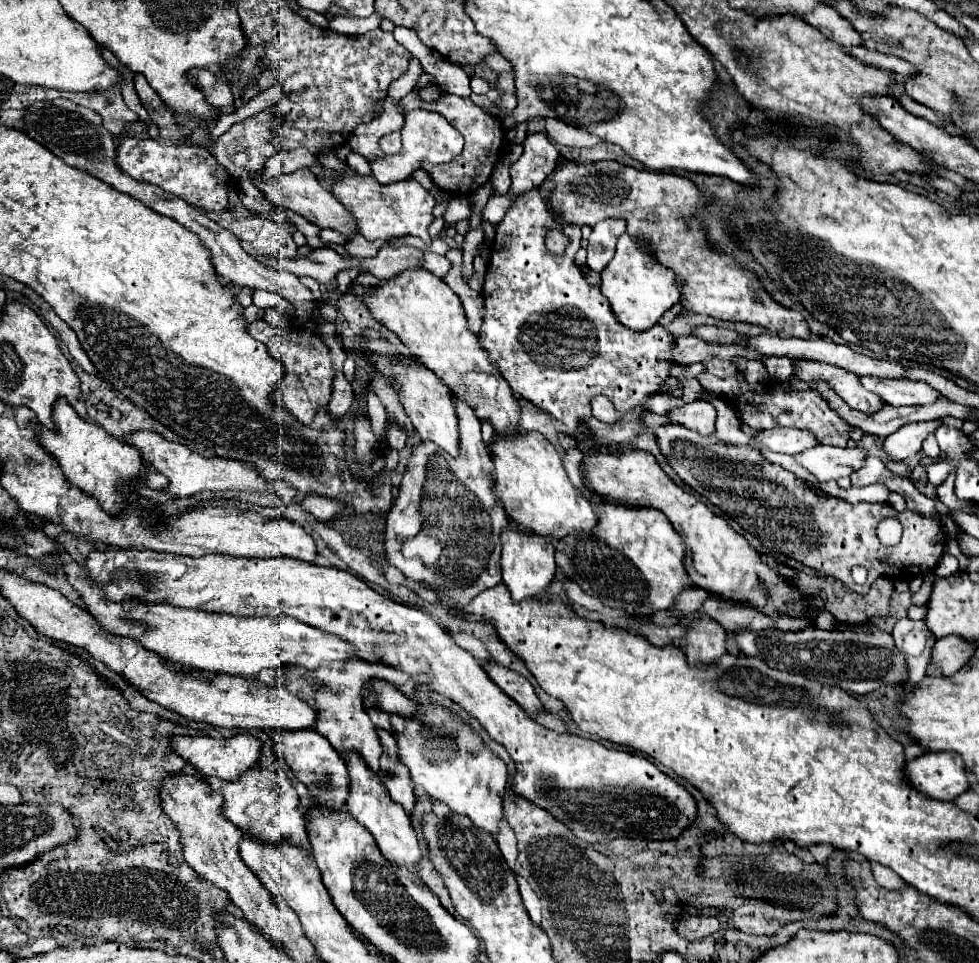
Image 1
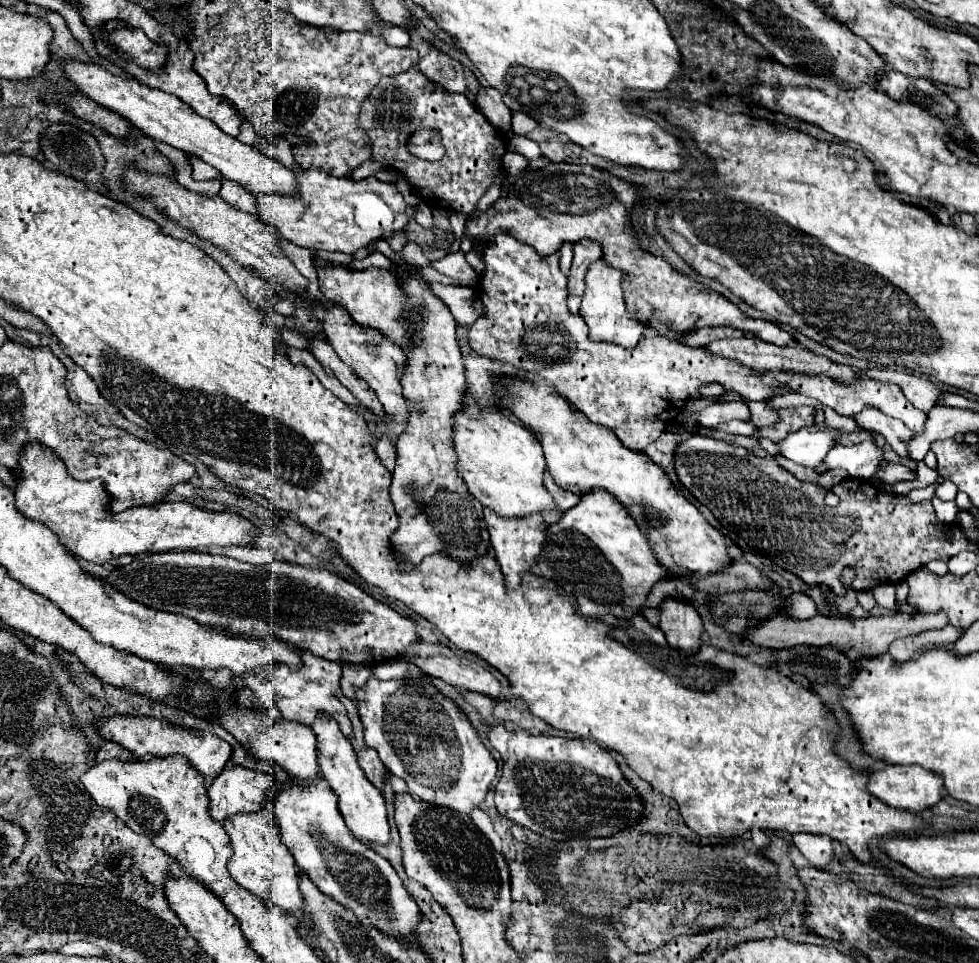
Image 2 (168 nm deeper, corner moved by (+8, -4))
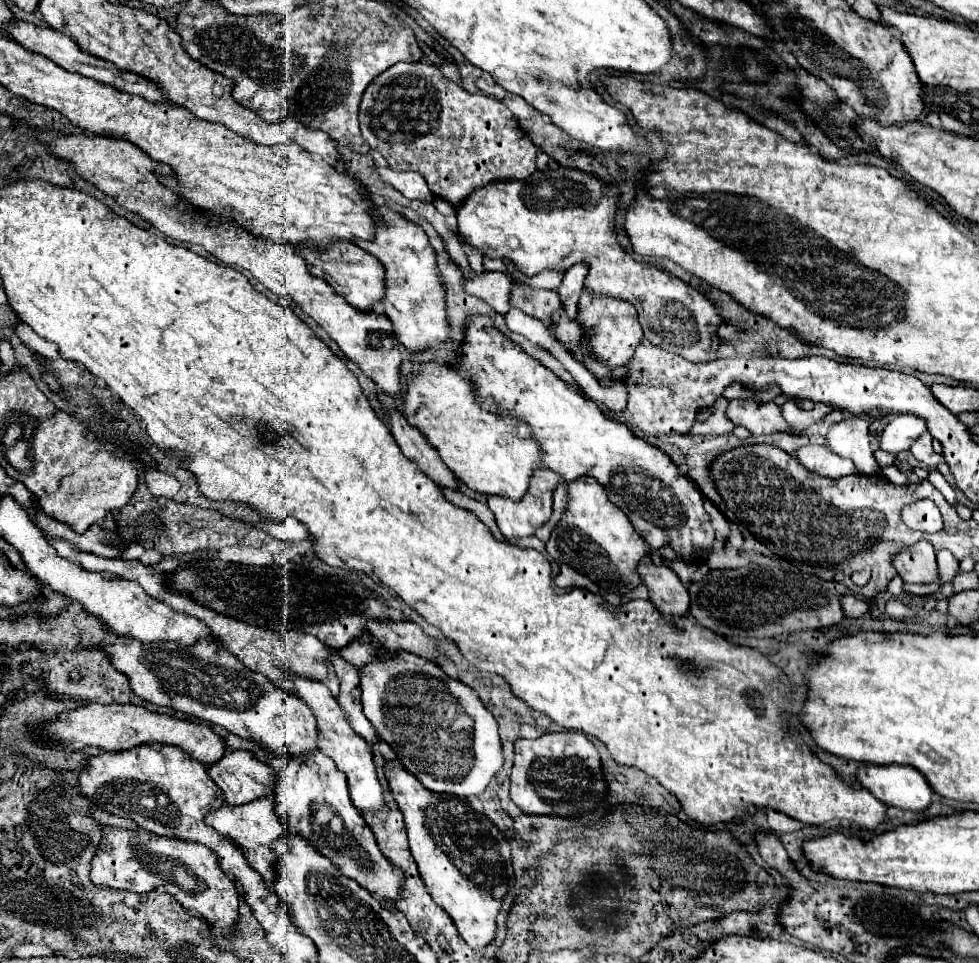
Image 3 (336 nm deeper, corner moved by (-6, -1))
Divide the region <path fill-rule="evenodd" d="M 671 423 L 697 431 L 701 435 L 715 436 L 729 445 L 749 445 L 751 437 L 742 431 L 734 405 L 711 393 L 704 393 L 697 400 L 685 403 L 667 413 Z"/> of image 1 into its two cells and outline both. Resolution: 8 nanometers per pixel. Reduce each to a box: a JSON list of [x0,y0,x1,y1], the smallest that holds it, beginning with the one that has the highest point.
[[700,393,751,446],[667,398,717,436]]

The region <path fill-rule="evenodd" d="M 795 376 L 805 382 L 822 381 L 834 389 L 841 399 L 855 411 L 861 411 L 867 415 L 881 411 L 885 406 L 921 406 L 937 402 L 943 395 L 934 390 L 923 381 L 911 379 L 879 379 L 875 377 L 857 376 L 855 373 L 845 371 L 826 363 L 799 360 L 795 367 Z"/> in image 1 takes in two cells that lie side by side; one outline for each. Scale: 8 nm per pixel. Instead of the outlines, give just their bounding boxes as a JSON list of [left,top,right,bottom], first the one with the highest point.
[[795,360,887,415],[859,376,943,406]]

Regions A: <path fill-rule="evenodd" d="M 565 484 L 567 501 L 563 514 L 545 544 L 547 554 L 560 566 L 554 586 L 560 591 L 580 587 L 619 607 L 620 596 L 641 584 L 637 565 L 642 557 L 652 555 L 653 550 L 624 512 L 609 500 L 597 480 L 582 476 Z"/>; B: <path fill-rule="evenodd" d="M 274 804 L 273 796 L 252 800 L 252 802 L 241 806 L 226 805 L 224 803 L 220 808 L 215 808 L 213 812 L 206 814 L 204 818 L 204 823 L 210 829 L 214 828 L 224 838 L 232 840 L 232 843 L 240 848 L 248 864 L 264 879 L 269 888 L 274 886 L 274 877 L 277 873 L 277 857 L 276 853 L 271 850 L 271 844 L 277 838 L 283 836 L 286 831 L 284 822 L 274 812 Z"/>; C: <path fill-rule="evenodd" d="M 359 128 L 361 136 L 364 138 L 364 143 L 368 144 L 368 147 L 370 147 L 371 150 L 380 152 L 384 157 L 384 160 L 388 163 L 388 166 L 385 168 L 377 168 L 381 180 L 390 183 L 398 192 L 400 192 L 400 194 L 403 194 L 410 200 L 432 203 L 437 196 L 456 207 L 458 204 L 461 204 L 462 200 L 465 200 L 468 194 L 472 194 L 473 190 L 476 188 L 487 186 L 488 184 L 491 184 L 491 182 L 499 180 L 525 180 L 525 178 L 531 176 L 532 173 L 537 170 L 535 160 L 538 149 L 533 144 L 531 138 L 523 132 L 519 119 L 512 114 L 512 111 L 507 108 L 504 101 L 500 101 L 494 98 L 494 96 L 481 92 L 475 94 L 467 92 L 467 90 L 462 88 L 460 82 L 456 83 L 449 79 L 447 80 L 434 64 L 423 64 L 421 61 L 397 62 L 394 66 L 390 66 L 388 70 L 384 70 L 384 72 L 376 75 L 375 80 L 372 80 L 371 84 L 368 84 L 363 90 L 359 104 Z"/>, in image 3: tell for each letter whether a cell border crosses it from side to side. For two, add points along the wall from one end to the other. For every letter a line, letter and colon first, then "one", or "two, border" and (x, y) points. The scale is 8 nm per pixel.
A: one
B: one
C: two, border (387, 166), (394, 170), (417, 172), (425, 181), (429, 191), (435, 196)

